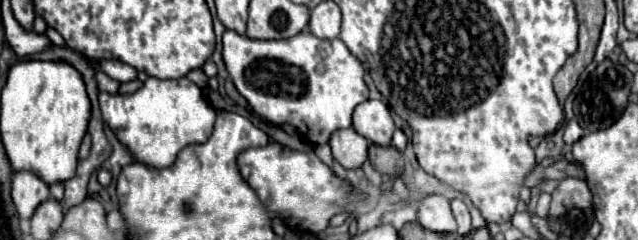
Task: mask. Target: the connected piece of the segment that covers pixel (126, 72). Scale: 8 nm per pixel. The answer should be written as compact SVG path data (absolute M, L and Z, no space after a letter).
M103 59L99 63L101 71L105 71L111 79L117 79L119 83L127 83L137 79L137 69L133 69L131 65L123 63L123 61L115 61L115 59Z

